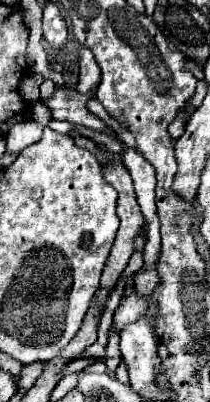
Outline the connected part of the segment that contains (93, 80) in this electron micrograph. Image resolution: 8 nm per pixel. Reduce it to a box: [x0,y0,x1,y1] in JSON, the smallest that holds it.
[74,45,100,93]

